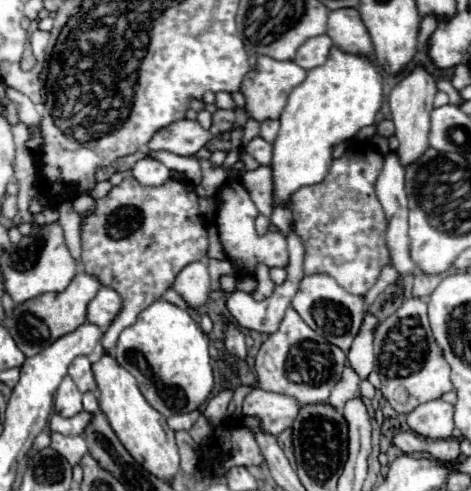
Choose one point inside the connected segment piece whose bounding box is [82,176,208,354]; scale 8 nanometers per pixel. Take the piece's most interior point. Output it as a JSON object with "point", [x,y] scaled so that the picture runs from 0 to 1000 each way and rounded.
{"point":[295,485]}

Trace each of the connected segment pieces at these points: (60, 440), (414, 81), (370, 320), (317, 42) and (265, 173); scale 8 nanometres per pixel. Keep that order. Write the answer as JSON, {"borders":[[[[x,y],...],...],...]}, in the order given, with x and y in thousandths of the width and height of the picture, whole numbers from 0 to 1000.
{"borders":[[[[106,884],[110,892],[110,912],[136,929],[153,949],[161,949],[170,941],[170,933],[183,925],[183,904],[174,888],[136,888],[136,884]]],[[[887,130],[866,155],[858,155],[828,187],[828,228],[832,228],[832,248],[841,257],[841,281],[849,289],[849,326],[858,326],[858,338],[875,334],[875,326],[887,326],[900,305],[909,301],[909,261],[913,261],[913,228],[917,228],[917,208],[926,196],[926,167],[917,151]]],[[[777,640],[769,672],[760,676],[760,684],[747,697],[747,709],[739,717],[739,741],[764,762],[764,770],[777,770],[794,754],[794,713],[790,713],[794,664],[798,664],[798,648]]],[[[667,73],[667,77],[650,81],[650,86],[633,98],[624,126],[628,126],[637,138],[645,138],[645,143],[671,138],[671,134],[688,130],[688,122],[696,118],[701,94],[705,94],[705,81],[701,81],[696,73]]],[[[552,338],[539,350],[522,350],[510,371],[522,379],[531,391],[535,411],[544,415],[548,432],[561,436],[565,444],[577,440],[577,415],[582,415],[582,375],[577,375],[577,338]]]]}

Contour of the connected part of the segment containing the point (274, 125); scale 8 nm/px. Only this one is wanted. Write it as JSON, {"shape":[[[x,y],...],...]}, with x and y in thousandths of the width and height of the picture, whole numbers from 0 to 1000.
{"shape":[[[561,244],[552,253],[552,277],[569,289],[582,289],[590,277],[590,261],[594,261],[594,244]]]}

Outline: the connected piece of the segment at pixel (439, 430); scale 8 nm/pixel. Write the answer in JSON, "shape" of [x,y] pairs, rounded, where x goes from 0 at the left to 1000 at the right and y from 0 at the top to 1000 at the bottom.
{"shape":[[[913,815],[866,843],[866,868],[900,892],[943,896],[955,892],[964,876],[960,839],[960,823],[943,815]]]}

